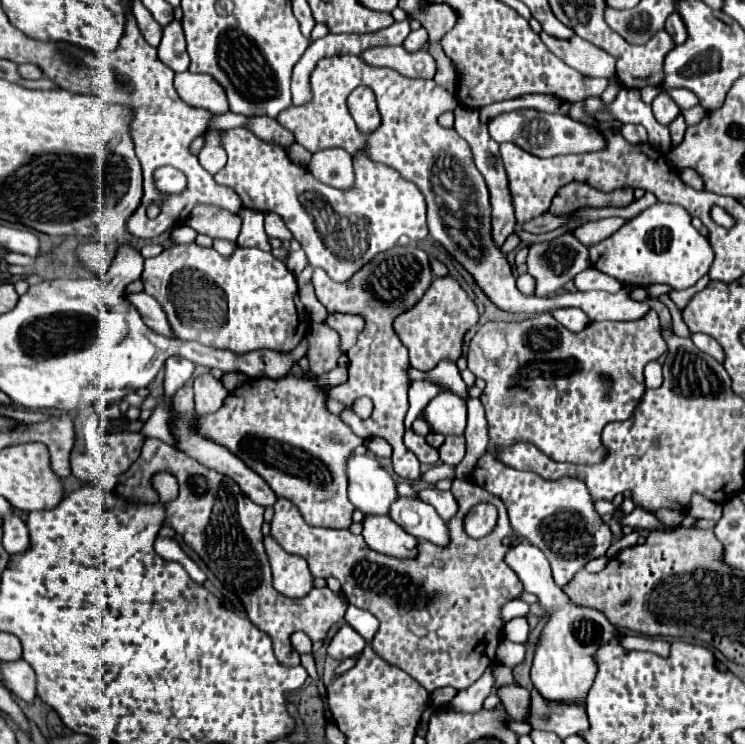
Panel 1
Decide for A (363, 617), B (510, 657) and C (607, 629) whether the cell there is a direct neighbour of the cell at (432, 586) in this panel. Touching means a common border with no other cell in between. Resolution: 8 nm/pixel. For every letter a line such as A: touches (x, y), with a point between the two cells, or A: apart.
A: touches (372, 615)
B: touches (496, 648)
C: touches (512, 568)

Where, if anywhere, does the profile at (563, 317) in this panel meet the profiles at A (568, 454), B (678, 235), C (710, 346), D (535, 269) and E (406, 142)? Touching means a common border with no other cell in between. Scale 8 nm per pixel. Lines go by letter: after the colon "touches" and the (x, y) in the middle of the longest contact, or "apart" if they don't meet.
A: touches (566, 327)
B: apart
C: apart
D: apart
E: touches (577, 308)

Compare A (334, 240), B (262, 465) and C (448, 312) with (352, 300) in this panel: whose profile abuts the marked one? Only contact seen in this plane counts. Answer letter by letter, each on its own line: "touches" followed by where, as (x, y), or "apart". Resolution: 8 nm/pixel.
A: touches (360, 268)
B: touches (351, 429)
C: touches (402, 313)

